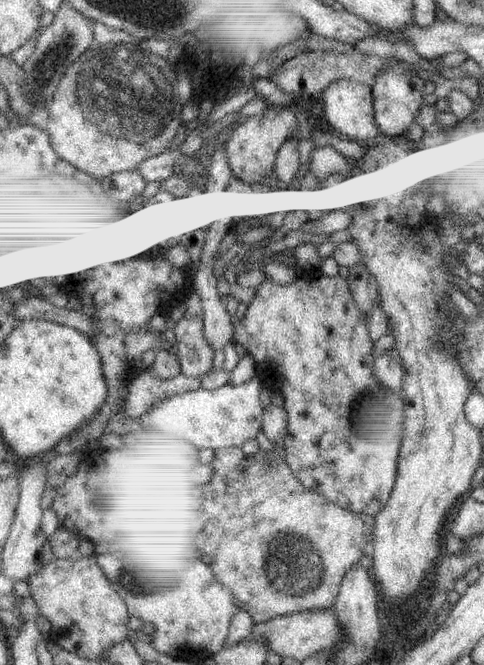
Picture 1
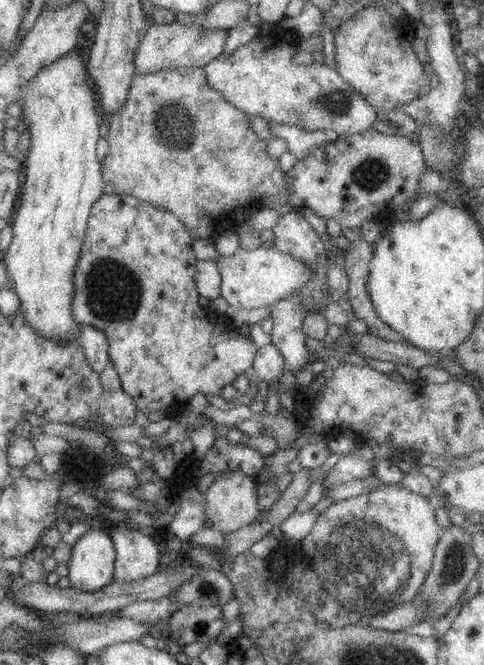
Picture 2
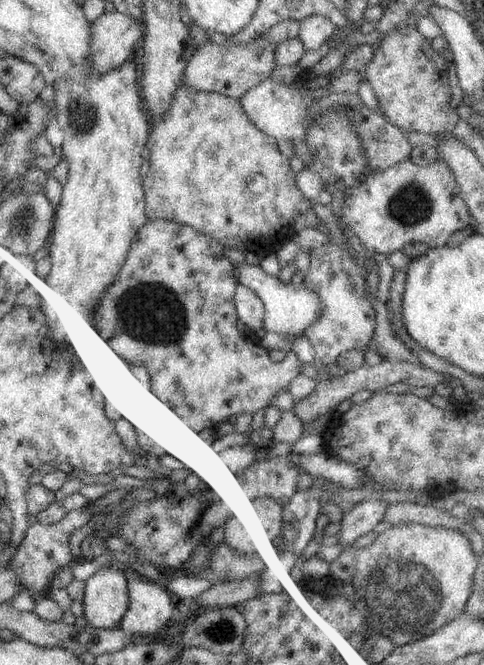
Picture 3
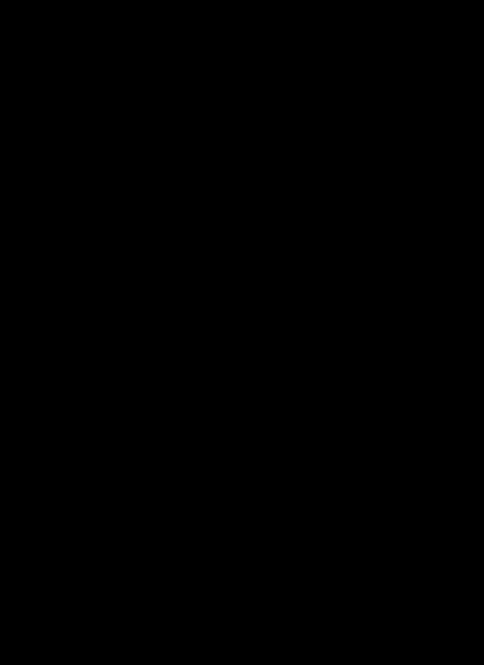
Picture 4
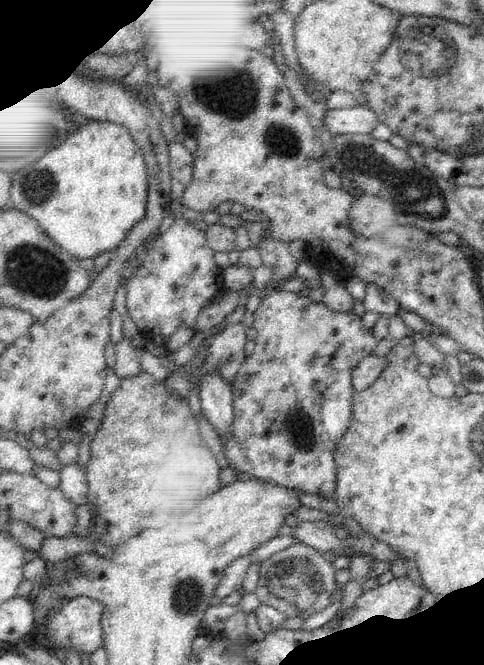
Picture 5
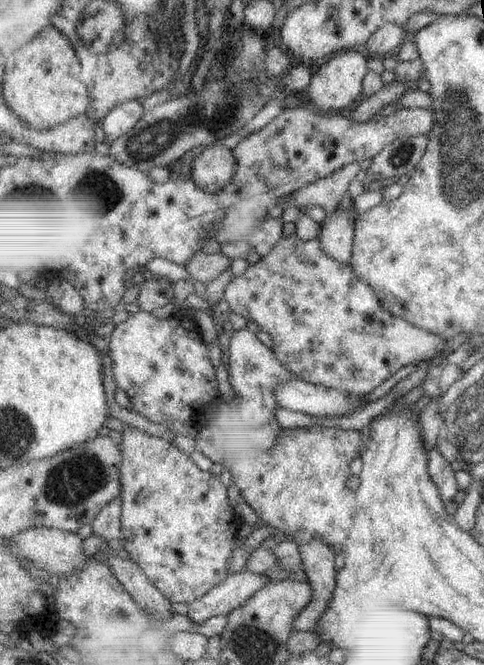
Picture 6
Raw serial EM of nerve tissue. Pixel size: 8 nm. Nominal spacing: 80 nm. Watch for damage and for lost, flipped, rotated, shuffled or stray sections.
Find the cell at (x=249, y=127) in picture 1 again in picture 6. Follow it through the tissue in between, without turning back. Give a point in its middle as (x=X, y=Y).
(x=211, y=169)

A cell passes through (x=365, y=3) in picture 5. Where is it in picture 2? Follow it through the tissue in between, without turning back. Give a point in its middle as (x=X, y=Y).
(x=372, y=553)

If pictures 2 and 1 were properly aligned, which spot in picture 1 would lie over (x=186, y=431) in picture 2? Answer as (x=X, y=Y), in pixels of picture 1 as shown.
(x=299, y=249)

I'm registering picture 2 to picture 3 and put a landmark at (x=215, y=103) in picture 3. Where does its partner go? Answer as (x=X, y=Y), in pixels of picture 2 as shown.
(x=174, y=77)

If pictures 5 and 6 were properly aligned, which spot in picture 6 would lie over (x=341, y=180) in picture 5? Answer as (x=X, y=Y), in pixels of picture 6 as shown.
(x=165, y=168)

